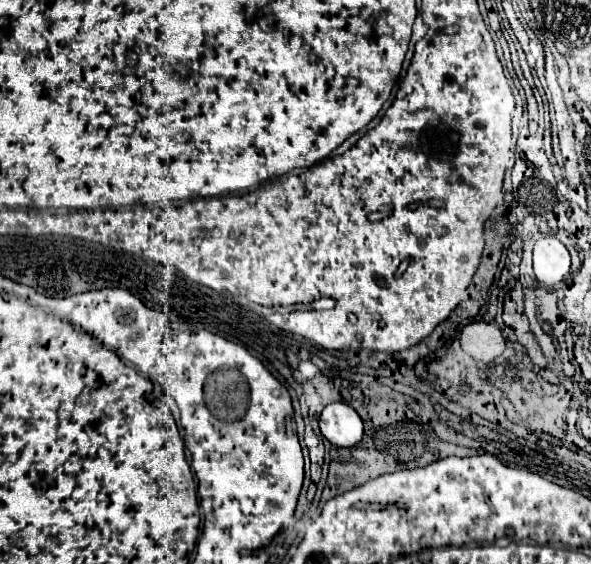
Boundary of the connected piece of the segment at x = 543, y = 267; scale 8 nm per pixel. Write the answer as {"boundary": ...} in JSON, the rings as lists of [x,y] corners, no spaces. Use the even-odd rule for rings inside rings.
{"boundary":[[[545,236],[535,244],[533,250],[533,270],[541,284],[559,284],[569,272],[571,260],[567,248],[553,236]]]}

